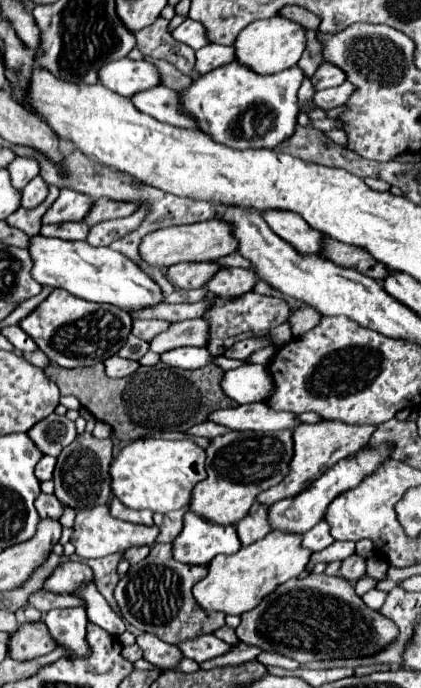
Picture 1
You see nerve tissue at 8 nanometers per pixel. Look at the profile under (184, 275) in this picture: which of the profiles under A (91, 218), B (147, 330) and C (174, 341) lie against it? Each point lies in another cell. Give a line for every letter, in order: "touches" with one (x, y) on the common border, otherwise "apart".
A: apart
B: apart
C: apart

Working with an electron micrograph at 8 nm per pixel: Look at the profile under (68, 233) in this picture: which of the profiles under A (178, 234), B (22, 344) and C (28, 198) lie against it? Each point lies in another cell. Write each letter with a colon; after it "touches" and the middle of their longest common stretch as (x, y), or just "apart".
A: apart
B: apart
C: apart

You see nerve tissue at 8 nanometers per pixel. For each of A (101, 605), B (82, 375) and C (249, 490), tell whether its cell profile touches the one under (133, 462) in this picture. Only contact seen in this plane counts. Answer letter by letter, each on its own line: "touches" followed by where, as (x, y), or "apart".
A: apart
B: touches (133, 440)
C: touches (201, 480)

